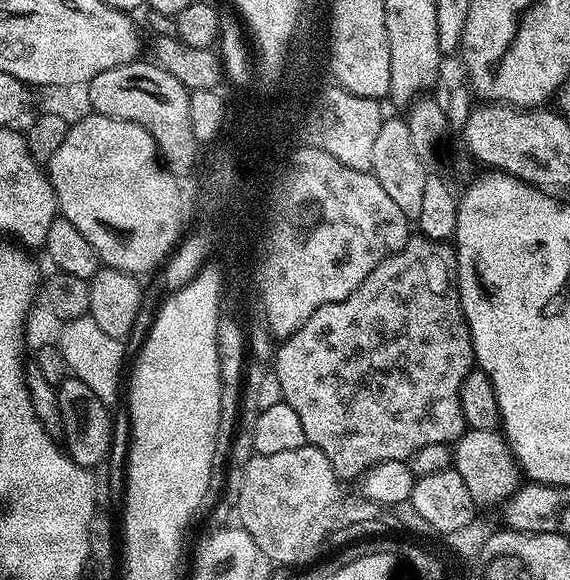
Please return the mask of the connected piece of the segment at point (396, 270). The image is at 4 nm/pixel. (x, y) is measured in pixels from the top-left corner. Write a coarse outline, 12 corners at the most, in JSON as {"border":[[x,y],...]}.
{"border":[[408,237],[278,343],[340,479],[468,429],[450,241]]}

